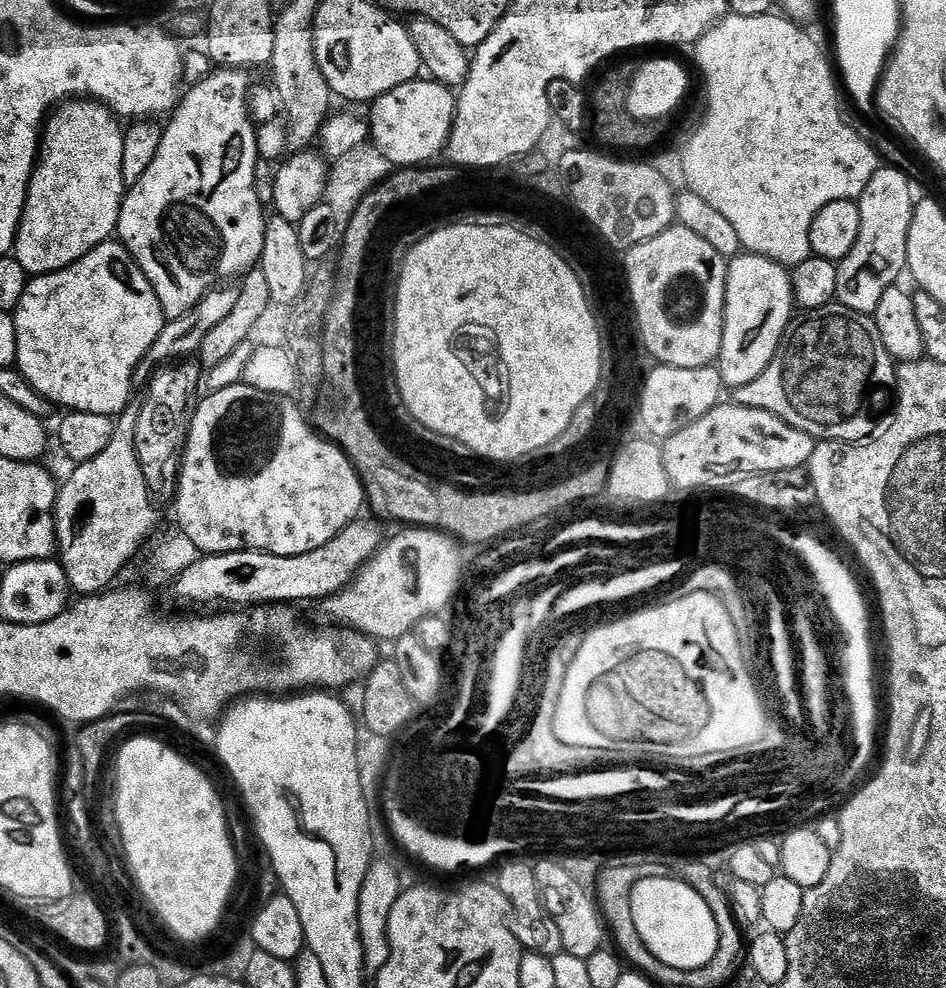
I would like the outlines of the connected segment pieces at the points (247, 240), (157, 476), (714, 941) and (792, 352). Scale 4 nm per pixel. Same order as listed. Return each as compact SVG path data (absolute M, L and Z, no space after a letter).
M212 70L205 80L200 80L192 89L183 93L182 99L175 112L171 113L167 121L168 128L163 129L164 137L158 146L158 154L154 154L154 162L150 162L150 170L138 178L133 188L124 193L124 201L120 207L120 223L118 225L118 240L128 249L128 253L135 258L136 264L144 271L148 281L152 283L152 289L156 291L158 302L162 306L165 317L168 320L177 320L181 316L188 315L196 304L217 283L219 276L232 276L235 272L244 274L249 269L257 267L262 246L264 245L264 226L266 217L262 206L259 205L258 197L254 192L254 166L260 158L256 145L256 131L248 114L245 104L246 81L245 73L240 70Z
M184 358L161 368L164 369L149 382L148 393L143 393L142 412L138 417L134 446L153 501L172 502L176 499L180 462L184 445L188 443L188 428L192 425L192 415L196 413L206 372L196 358Z
M645 875L638 882L638 886L634 886L632 905L634 906L634 926L638 926L638 934L642 942L663 964L683 972L696 972L712 963L719 946L718 922L706 899L702 898L702 894L683 878L671 880L668 876Z
M849 308L832 311L813 315L813 320L793 319L788 325L784 343L776 351L770 366L766 366L766 370L762 370L762 374L754 378L754 382L735 389L734 400L746 408L761 408L782 418L787 424L794 426L794 430L802 430L817 442L864 442L881 431L885 423L884 411L887 408L889 411L897 399L897 365L886 350L882 334L871 315L852 312Z

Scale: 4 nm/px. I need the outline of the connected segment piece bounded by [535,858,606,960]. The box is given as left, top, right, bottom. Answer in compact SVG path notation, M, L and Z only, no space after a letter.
M549 858L535 865L536 881L540 894L544 898L544 909L558 922L558 931L562 934L562 946L565 952L574 954L574 958L588 960L590 954L601 951L606 944L606 925L593 893L588 892L578 882L577 874L564 868L559 859Z

